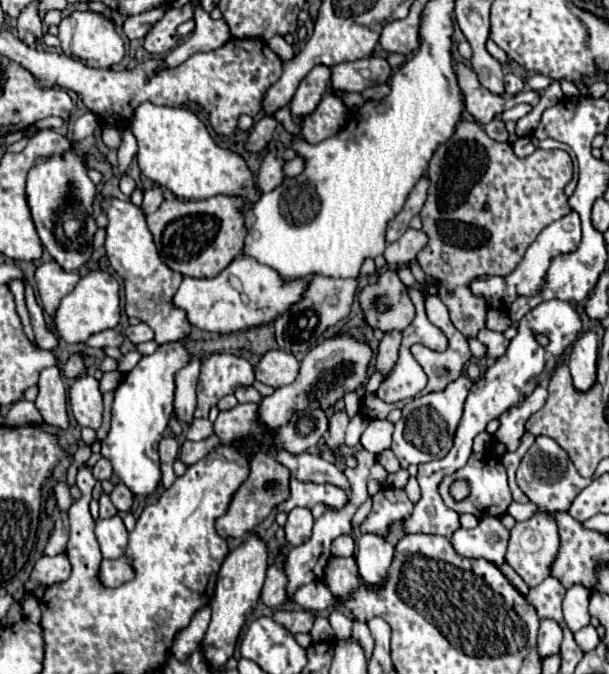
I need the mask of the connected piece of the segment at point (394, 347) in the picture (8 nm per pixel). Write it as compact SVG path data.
M389 331L389 333L383 335L383 339L381 339L381 343L379 343L375 361L377 361L377 369L379 369L383 375L389 375L393 363L397 361L401 337L403 337L401 331Z

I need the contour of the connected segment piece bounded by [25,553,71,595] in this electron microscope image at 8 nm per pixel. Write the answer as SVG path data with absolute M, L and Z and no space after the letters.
M65 553L55 555L55 557L43 555L43 557L35 563L29 579L25 581L25 593L31 593L31 595L33 595L35 589L41 587L41 585L49 587L49 585L53 585L53 583L65 581L65 579L69 577L69 573L71 573L71 563L69 563L69 559L65 557Z

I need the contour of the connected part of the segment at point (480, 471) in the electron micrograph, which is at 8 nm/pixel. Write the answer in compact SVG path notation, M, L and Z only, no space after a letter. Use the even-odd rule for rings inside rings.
M473 453L473 455L469 457L469 461L467 461L465 467L457 469L453 475L449 475L449 477L445 477L445 479L441 481L439 493L441 493L443 501L445 501L453 511L457 511L457 513L473 513L473 515L477 515L479 519L503 515L503 513L507 511L509 503L513 501L513 499L511 499L509 485L507 485L507 473L505 473L503 463L501 463L499 459L495 461L495 457L491 457L491 455L487 455L487 453L483 453L483 455ZM453 481L465 481L465 483L469 485L469 495L467 495L463 501L455 501L455 499L451 497L449 487L451 487Z

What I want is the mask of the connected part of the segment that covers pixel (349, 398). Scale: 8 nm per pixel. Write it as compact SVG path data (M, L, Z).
M349 393L349 395L345 395L345 411L347 411L347 415L349 415L349 419L355 415L355 413L359 413L359 395L357 393Z

